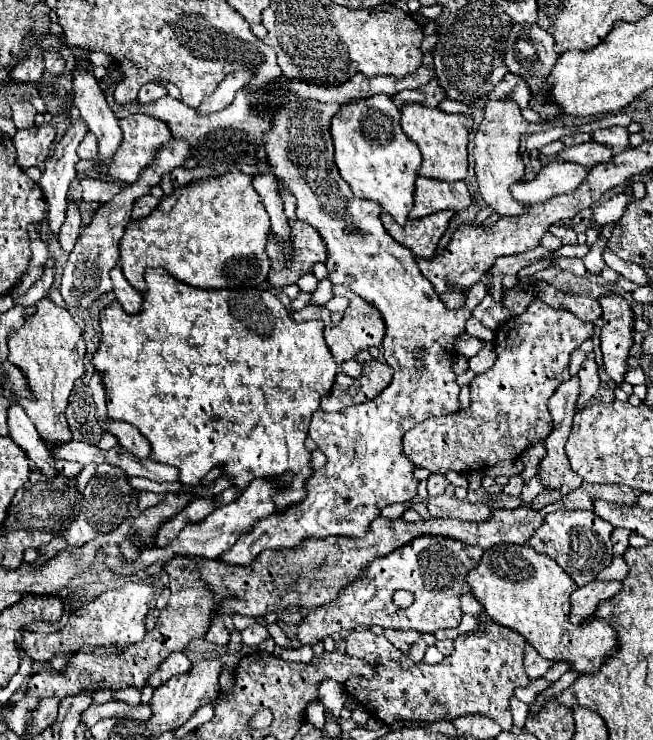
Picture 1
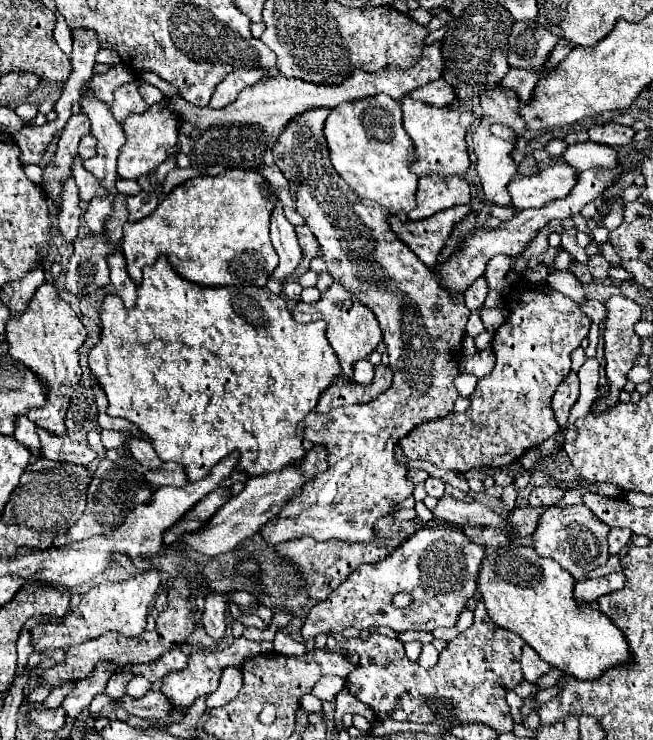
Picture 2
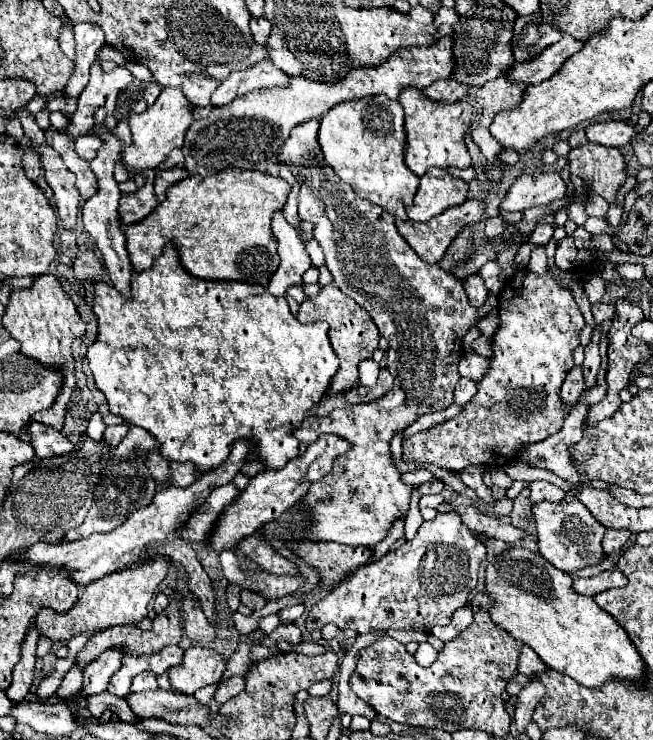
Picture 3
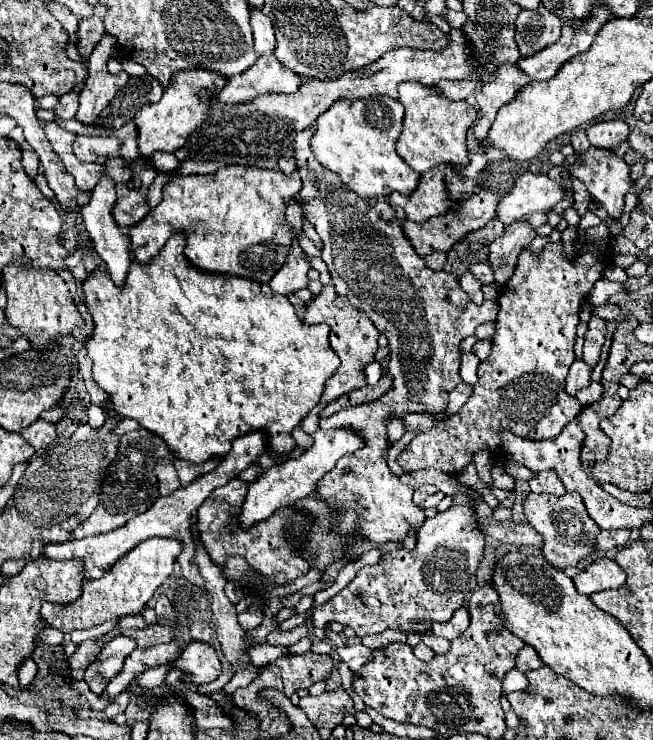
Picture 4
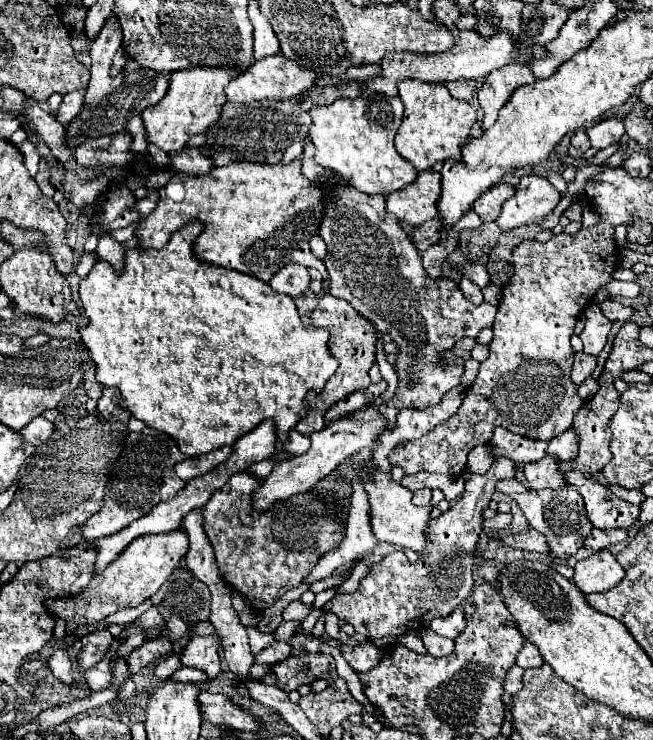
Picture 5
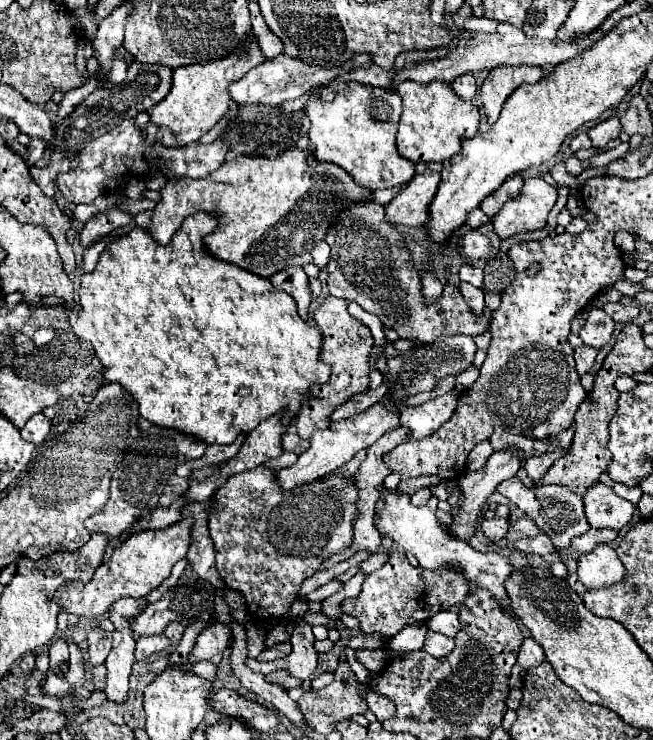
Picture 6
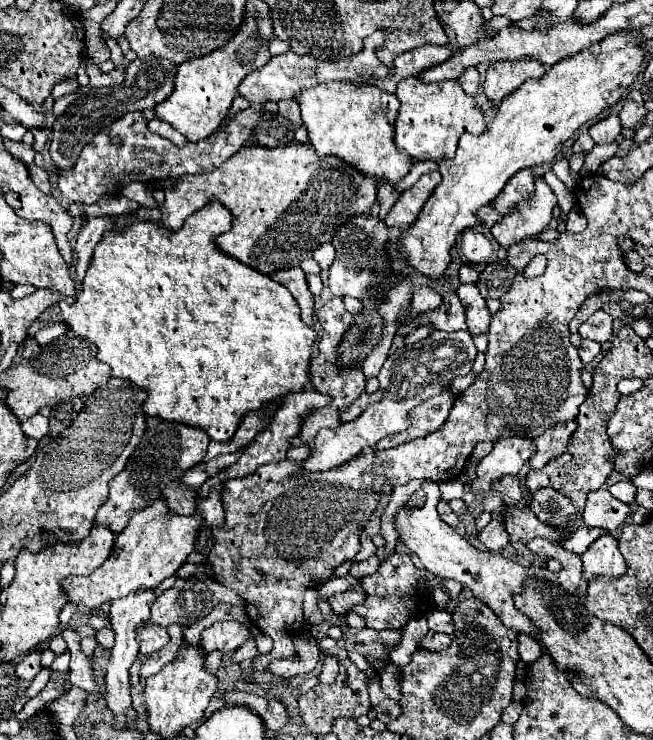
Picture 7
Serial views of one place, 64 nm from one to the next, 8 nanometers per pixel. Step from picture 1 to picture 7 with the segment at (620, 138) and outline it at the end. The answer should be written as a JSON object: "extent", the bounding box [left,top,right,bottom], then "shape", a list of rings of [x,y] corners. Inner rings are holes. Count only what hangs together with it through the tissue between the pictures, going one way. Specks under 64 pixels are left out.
{"extent":[588,114,622,144],"shape":[[[612,114],[612,116],[596,122],[594,126],[590,126],[588,134],[592,136],[592,140],[596,144],[610,144],[610,142],[616,140],[616,136],[620,134],[620,130],[622,130],[620,118],[616,114]]]}

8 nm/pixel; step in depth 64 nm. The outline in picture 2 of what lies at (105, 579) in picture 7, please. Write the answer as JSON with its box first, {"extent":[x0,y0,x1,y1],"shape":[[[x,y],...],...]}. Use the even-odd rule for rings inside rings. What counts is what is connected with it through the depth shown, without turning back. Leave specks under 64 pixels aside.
{"extent":[30,570,160,654],"shape":[[[148,570],[136,578],[126,578],[122,582],[102,582],[94,586],[60,624],[38,624],[30,630],[34,652],[46,654],[52,650],[68,650],[70,646],[94,640],[106,632],[118,632],[126,638],[136,638],[146,628],[146,616],[150,602],[154,600],[160,586],[160,572]]]}

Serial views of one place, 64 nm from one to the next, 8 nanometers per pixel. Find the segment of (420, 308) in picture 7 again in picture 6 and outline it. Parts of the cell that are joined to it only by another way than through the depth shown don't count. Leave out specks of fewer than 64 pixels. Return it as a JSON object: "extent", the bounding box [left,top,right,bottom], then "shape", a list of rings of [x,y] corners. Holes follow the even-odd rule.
{"extent":[422,268,442,302],"shape":[[[426,268],[424,276],[422,276],[422,284],[424,284],[422,294],[424,294],[426,302],[436,302],[436,300],[440,298],[440,294],[442,294],[442,284],[440,284],[440,280],[436,278],[434,270]]]}

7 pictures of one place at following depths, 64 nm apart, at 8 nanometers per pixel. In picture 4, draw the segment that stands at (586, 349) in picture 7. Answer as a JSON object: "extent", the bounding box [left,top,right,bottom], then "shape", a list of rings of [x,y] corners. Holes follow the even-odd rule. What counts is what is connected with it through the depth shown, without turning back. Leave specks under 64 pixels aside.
{"extent":[566,360,592,396],"shape":[[[576,360],[572,366],[570,366],[570,372],[566,376],[566,394],[570,396],[576,396],[576,392],[584,386],[590,384],[590,374],[592,374],[592,368],[586,366],[582,360]]]}

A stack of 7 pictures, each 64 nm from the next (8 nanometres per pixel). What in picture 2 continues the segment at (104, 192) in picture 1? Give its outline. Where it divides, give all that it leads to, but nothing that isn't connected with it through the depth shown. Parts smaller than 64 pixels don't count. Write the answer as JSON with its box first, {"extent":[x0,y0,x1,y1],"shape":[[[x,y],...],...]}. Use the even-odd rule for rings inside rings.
{"extent":[72,158,106,202],"shape":[[[76,158],[74,160],[74,168],[72,168],[74,170],[74,180],[76,180],[78,188],[80,188],[80,198],[84,202],[90,202],[96,196],[106,196],[106,188],[102,188],[102,184],[90,172],[86,172],[80,162],[82,160]]]}

